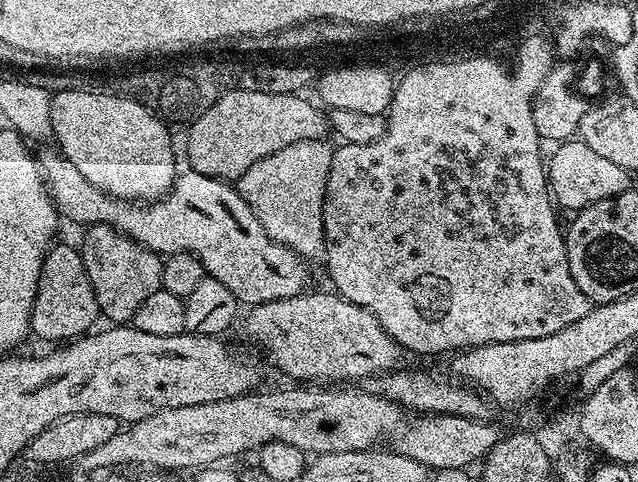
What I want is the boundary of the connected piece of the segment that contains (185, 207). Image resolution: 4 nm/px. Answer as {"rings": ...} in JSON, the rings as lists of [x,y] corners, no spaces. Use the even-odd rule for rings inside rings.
{"rings":[[[59,151],[39,154],[38,160],[44,184],[52,195],[52,202],[56,204],[57,214],[63,220],[65,217],[66,220],[80,225],[79,227],[109,225],[118,232],[125,233],[132,241],[137,241],[138,244],[161,255],[193,253],[202,263],[205,274],[218,279],[218,283],[223,283],[241,306],[251,307],[270,303],[274,299],[286,299],[309,288],[309,262],[299,257],[290,247],[268,238],[262,223],[258,223],[258,217],[254,215],[254,211],[235,184],[184,171],[177,176],[176,182],[164,197],[147,203],[137,203],[120,200],[94,187],[94,183],[90,183],[90,179],[86,179],[86,175],[82,175],[82,171],[78,171],[78,167],[74,167],[74,163],[70,163],[70,159],[66,159]]]}

